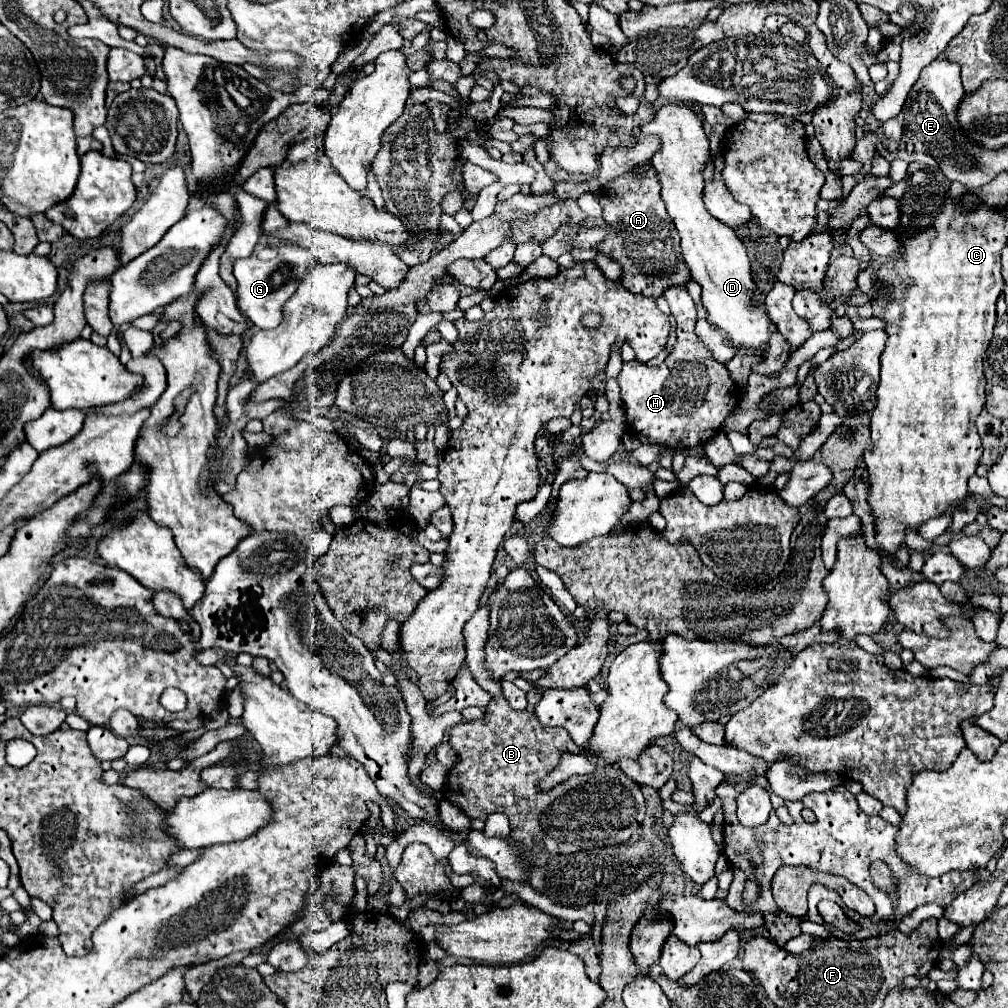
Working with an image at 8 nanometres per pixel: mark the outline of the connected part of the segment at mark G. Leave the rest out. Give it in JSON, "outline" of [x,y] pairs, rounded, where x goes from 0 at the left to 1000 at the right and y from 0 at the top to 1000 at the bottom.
{"outline":[[[283,242],[275,246],[275,254],[269,258],[259,258],[255,252],[249,252],[247,256],[239,256],[233,260],[233,276],[237,280],[235,288],[235,304],[241,312],[247,313],[247,317],[255,325],[271,325],[279,319],[279,306],[281,302],[291,294],[295,284],[305,272],[305,266],[309,262],[309,252],[303,246]]]}

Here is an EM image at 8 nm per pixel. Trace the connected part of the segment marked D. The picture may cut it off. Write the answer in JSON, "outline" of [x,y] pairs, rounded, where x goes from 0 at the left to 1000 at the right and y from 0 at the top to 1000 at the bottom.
{"outline":[[[658,103],[644,123],[636,125],[638,133],[650,133],[656,139],[654,149],[646,157],[646,165],[656,181],[656,196],[662,204],[670,226],[676,234],[678,256],[697,290],[697,302],[703,310],[703,319],[721,329],[729,345],[743,343],[749,347],[759,347],[763,329],[763,315],[757,306],[757,296],[747,280],[745,262],[739,244],[731,236],[729,228],[707,216],[695,198],[697,188],[697,169],[703,159],[703,137],[697,129],[697,119],[693,113],[680,103]]]}

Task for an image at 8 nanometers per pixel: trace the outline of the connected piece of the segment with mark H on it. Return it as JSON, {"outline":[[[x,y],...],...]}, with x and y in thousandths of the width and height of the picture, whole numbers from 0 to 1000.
{"outline":[[[666,284],[658,294],[672,317],[670,347],[650,365],[636,363],[632,357],[618,359],[612,377],[616,381],[616,399],[622,421],[650,440],[680,446],[699,440],[713,429],[719,415],[731,405],[733,387],[723,375],[721,365],[715,359],[709,359],[705,349],[689,333],[688,325],[691,319],[691,308],[682,286]]]}

